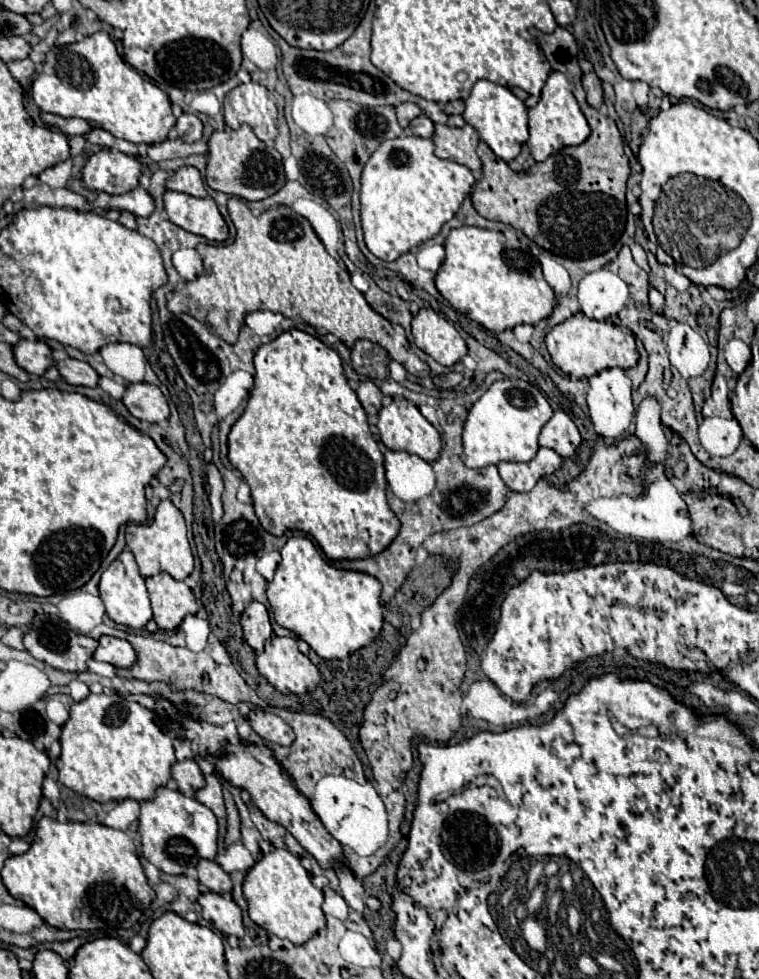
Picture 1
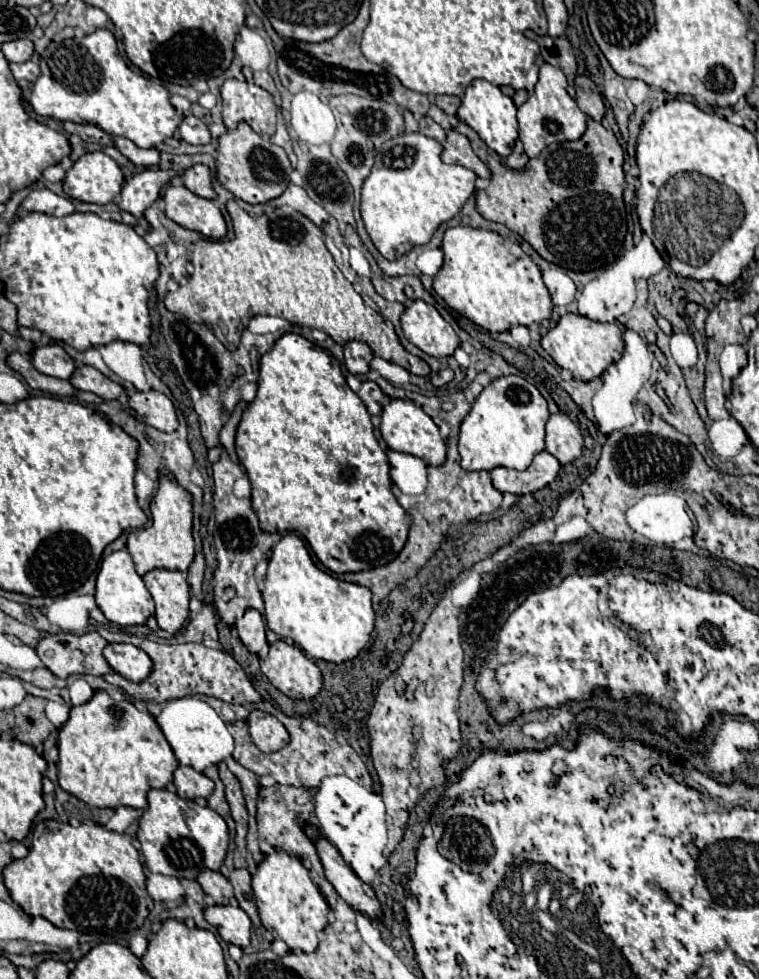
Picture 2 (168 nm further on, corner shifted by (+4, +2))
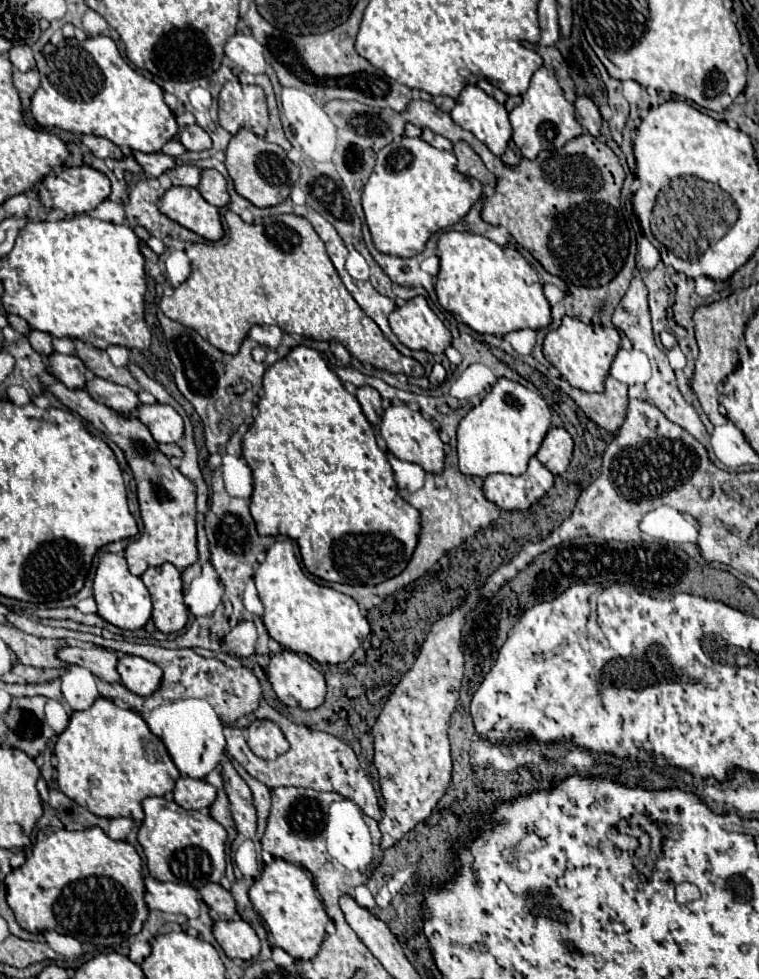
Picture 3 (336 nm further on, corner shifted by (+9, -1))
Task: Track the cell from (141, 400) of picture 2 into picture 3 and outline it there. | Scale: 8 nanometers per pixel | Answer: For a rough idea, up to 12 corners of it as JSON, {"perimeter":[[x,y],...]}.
{"perimeter":[[141,405],[157,443],[179,443],[183,419],[171,405]]}

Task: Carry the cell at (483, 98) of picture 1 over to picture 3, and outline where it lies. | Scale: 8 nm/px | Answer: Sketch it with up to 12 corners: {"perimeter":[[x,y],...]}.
{"perimeter":[[477,85],[457,97],[451,119],[501,157],[511,123]]}

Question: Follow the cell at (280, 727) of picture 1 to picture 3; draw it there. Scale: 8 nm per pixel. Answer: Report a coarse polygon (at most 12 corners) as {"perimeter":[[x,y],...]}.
{"perimeter":[[253,721],[247,745],[261,759],[277,759],[289,749],[273,721]]}

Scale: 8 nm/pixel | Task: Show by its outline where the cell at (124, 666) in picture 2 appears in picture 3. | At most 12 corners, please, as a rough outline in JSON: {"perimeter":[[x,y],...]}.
{"perimeter":[[125,655],[121,683],[141,697],[161,687],[163,671],[143,657]]}

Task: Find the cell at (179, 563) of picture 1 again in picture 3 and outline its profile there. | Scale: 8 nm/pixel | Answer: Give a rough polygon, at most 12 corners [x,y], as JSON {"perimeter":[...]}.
{"perimeter":[[47,387],[125,453],[143,535],[133,575],[197,553],[195,485],[149,429],[85,389]]}

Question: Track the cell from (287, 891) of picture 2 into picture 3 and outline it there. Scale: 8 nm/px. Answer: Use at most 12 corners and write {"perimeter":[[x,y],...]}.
{"perimeter":[[274,858],[251,885],[273,943],[319,953],[329,919],[309,871]]}

